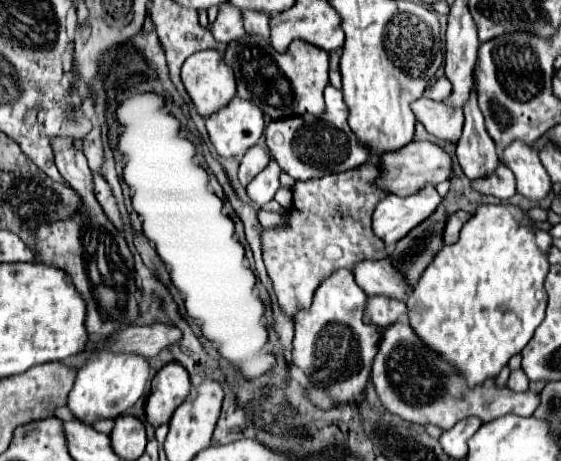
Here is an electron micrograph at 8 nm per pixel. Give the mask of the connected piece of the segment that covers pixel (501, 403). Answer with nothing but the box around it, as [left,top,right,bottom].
[372,322,540,430]

